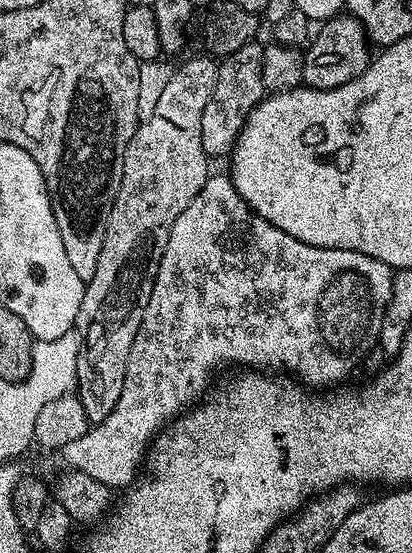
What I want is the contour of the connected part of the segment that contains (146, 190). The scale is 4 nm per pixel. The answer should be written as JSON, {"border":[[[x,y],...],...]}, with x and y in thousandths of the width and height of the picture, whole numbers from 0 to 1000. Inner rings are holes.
{"border":[[[490,99],[456,108],[434,128],[430,125],[415,134],[369,212],[337,221],[320,255],[311,255],[311,269],[301,269],[291,342],[267,374],[252,421],[252,450],[243,450],[233,494],[223,494],[223,501],[209,506],[204,544],[194,544],[184,586],[194,617],[194,640],[184,660],[184,712],[204,732],[204,747],[221,767],[252,761],[252,754],[262,754],[262,747],[282,740],[282,725],[291,725],[291,711],[301,703],[301,675],[311,667],[311,638],[320,638],[320,617],[330,617],[359,537],[369,537],[388,465],[398,465],[398,443],[408,443],[408,421],[417,421],[427,392],[437,392],[437,385],[447,385],[447,378],[466,371],[476,349],[485,349],[505,322],[505,282],[485,255],[485,212],[495,212],[495,190],[505,190],[524,161],[529,114],[517,105]]]}

